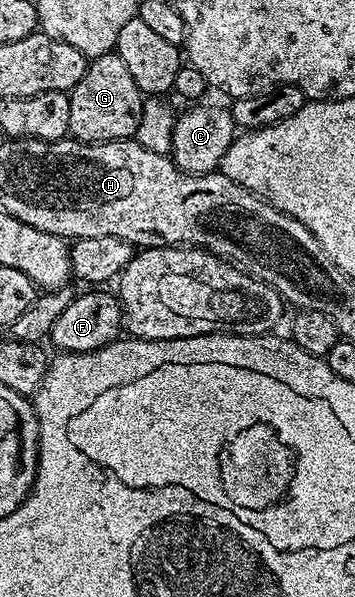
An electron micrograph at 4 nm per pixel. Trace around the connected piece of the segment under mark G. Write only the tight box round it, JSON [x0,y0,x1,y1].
[68,50,145,144]

